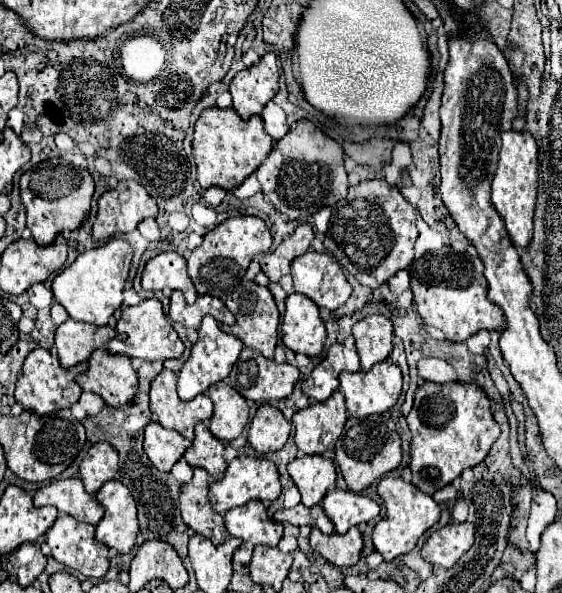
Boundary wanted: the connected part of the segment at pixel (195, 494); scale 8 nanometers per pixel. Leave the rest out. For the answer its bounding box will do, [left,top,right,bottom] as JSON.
[179,469,229,545]

